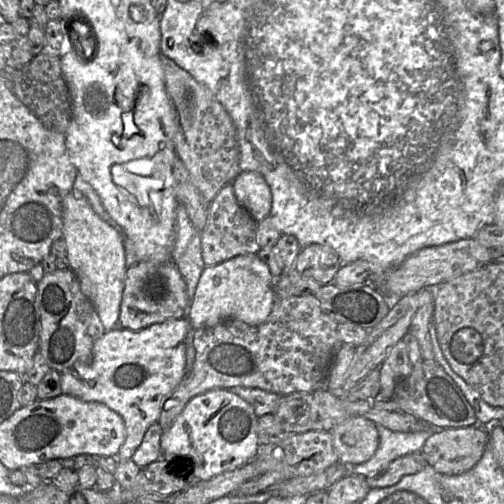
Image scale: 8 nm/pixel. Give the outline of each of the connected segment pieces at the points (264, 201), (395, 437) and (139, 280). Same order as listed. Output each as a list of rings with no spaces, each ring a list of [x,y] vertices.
[[[254,171],[241,172],[232,183],[237,201],[257,222],[269,216],[272,195],[261,174]]]
[[[376,425],[379,433],[379,446],[374,455],[366,462],[349,467],[349,474],[358,474],[362,476],[373,475],[374,473],[384,469],[395,459],[410,453],[421,451],[426,440],[435,432],[442,429],[434,429],[431,426],[415,432],[397,432],[392,431],[384,426]]]
[[[138,261],[126,270],[119,322],[126,329],[139,331],[170,319],[180,319],[190,311],[186,283],[173,261],[156,264]]]

